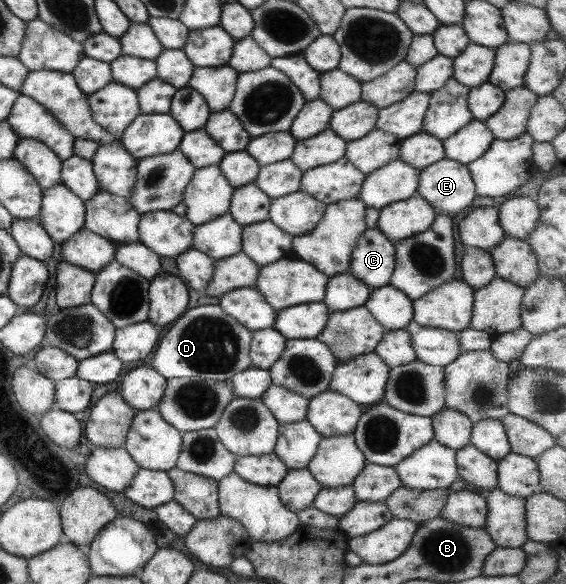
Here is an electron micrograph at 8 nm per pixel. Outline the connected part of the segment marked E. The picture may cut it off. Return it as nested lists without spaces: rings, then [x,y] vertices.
[[[443,158],[420,171],[419,185],[417,185],[415,195],[429,203],[436,215],[440,213],[443,215],[447,215],[447,213],[455,215],[455,213],[463,211],[473,201],[475,189],[466,165]]]

